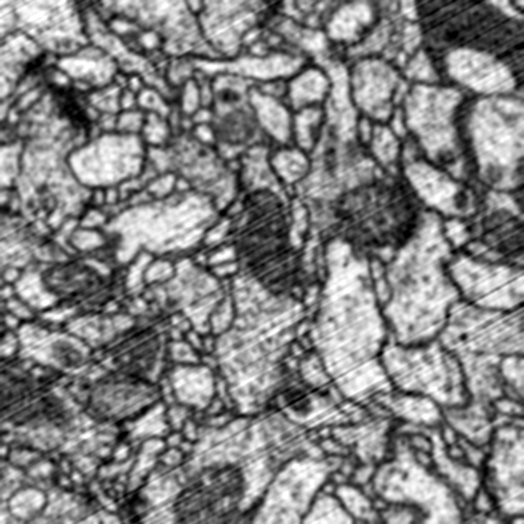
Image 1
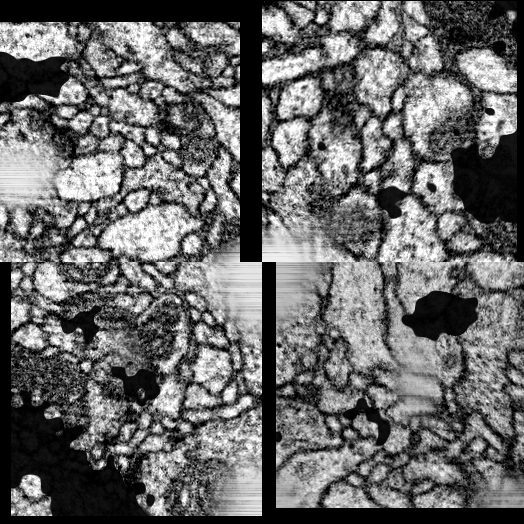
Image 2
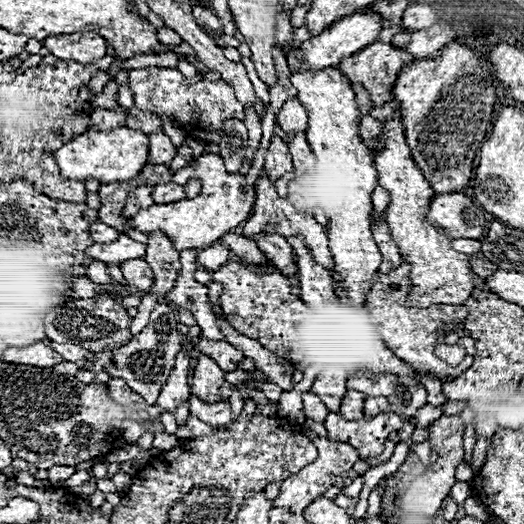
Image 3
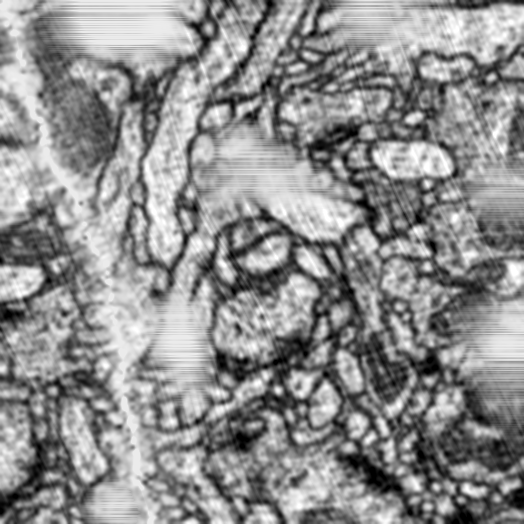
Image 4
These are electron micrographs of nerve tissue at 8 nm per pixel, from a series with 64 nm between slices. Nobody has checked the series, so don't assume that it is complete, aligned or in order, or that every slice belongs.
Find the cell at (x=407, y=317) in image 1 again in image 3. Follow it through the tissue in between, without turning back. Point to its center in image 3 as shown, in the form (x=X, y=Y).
(x=441, y=273)

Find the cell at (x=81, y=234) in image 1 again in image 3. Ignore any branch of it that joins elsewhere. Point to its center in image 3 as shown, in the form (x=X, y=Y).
(x=126, y=249)

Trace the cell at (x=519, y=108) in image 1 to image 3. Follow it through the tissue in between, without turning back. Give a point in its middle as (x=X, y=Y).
(x=511, y=189)

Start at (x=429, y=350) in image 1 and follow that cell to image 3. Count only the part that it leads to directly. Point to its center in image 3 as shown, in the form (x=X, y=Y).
(x=411, y=331)

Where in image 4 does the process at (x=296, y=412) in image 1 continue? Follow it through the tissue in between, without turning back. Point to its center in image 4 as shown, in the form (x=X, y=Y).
(x=168, y=411)

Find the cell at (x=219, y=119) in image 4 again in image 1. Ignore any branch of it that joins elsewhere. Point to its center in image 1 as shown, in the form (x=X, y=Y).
(x=309, y=86)

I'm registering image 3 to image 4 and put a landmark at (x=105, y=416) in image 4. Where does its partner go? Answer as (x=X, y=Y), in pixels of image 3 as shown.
(x=419, y=438)

